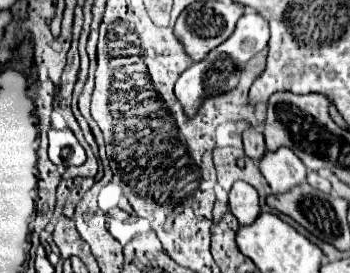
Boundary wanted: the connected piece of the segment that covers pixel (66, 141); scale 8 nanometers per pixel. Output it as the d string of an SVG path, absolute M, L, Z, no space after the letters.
M69 128L49 130L49 158L57 166L79 166L85 162L85 150Z

